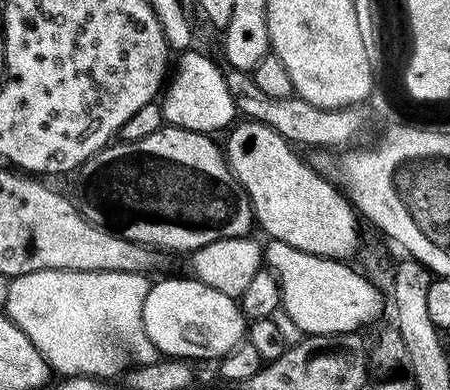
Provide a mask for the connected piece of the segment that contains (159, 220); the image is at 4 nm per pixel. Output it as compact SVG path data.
M167 124L151 134L136 137L134 140L136 142L116 141L114 144L103 147L92 158L87 158L81 162L78 170L74 171L75 196L73 195L73 202L79 214L83 215L88 222L104 228L114 228L116 231L121 232L124 238L139 242L142 246L154 248L156 251L158 251L157 249L180 250L186 256L194 251L205 248L207 245L213 244L215 241L221 241L223 238L246 238L252 233L253 211L251 202L247 199L247 193L242 190L234 177L231 177L224 151L220 145L218 147L213 142L214 139L210 135Z

